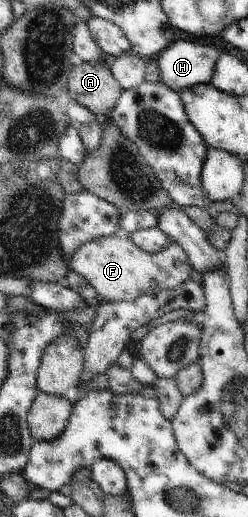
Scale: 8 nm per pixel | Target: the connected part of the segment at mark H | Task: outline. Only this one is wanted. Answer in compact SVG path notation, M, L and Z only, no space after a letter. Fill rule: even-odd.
M177 39L159 52L156 64L160 70L160 82L179 95L186 89L208 84L221 53L207 44Z

